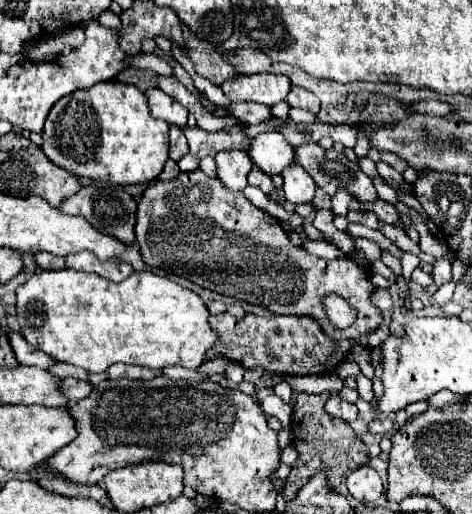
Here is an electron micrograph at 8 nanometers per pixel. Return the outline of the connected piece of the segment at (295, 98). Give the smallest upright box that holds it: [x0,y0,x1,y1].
[286,86,320,114]

